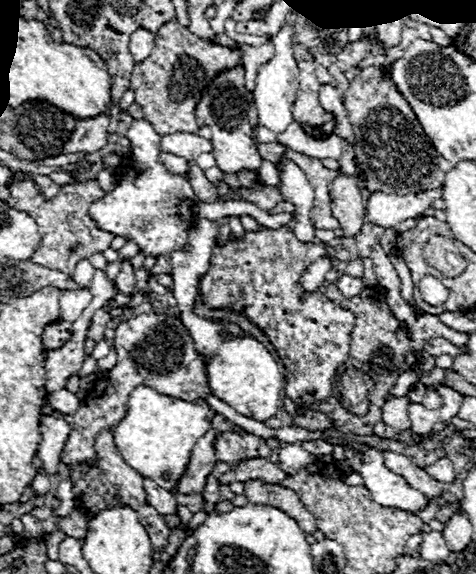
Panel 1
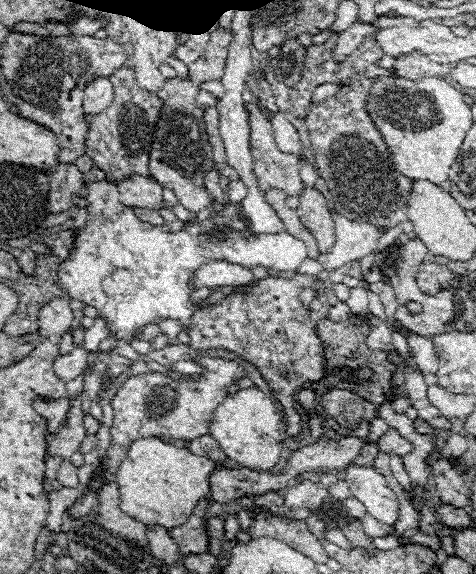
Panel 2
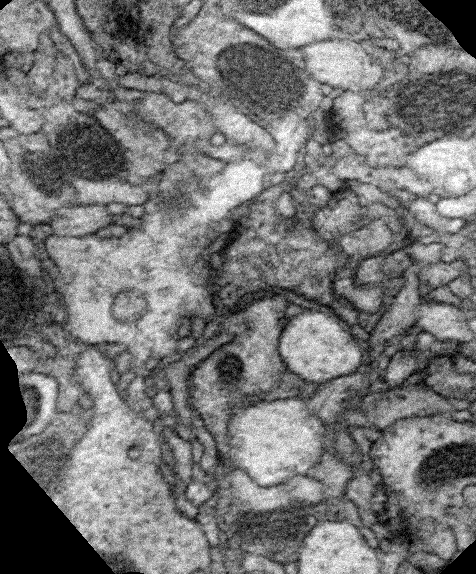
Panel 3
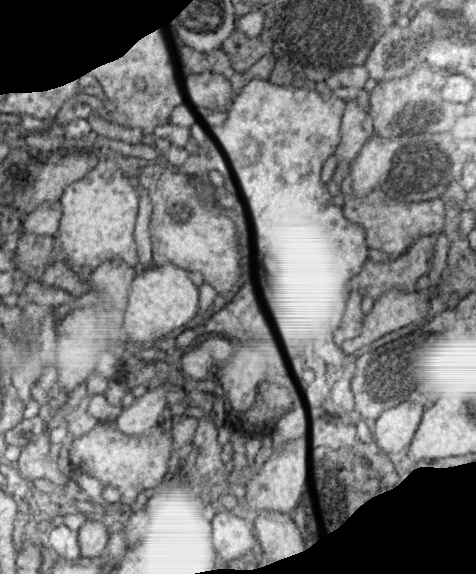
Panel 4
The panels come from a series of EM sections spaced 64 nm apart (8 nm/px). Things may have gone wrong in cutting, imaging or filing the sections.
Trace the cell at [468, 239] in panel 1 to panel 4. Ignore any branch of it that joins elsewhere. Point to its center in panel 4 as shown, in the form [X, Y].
[393, 429]

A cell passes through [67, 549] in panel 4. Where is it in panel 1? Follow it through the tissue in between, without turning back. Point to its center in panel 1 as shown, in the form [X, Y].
[433, 549]

